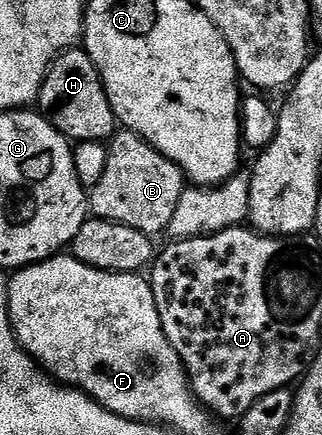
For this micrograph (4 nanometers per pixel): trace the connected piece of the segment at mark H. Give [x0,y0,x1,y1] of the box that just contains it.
[38,49,118,144]

